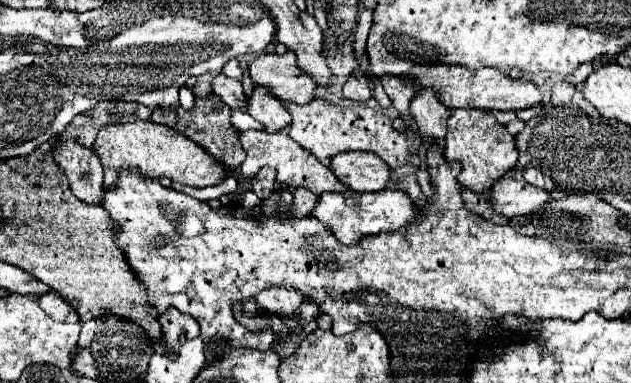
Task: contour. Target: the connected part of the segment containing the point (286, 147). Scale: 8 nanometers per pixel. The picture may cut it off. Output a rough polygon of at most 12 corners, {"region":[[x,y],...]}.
{"region":[[246,131],[242,177],[266,165],[288,187],[322,193],[320,161],[286,131]]}

